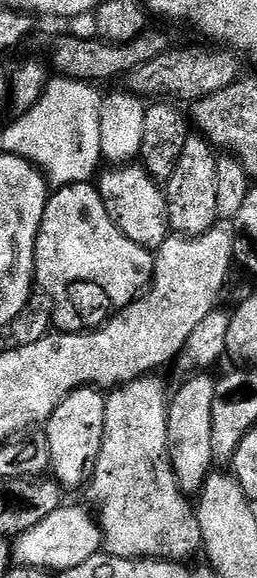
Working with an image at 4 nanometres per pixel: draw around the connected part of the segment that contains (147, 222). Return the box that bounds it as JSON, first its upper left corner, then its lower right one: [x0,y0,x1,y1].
[98,164,170,252]

